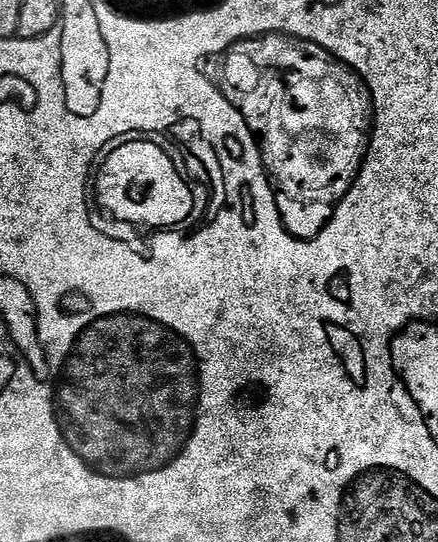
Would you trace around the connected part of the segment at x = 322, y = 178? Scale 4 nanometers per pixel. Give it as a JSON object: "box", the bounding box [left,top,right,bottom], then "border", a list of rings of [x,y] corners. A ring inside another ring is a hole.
{"box":[196,25,380,245],"border":[[[277,25],[270,31],[238,35],[238,39],[230,39],[218,51],[206,51],[196,70],[243,119],[246,132],[254,135],[253,147],[259,150],[264,177],[270,179],[270,186],[274,188],[284,234],[303,245],[322,240],[333,222],[340,218],[345,201],[359,186],[372,146],[378,143],[380,105],[375,79],[366,76],[356,61],[346,59],[320,37],[308,37],[293,26],[280,29]]]}

